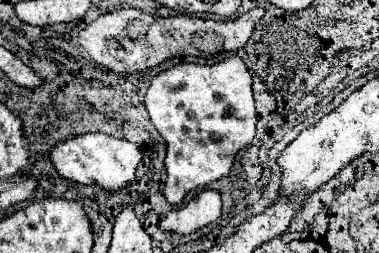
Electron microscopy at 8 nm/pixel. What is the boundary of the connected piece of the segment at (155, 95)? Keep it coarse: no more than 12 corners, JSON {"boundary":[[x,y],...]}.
{"boundary":[[240,57],[184,63],[146,93],[168,203],[232,171],[252,143]]}

